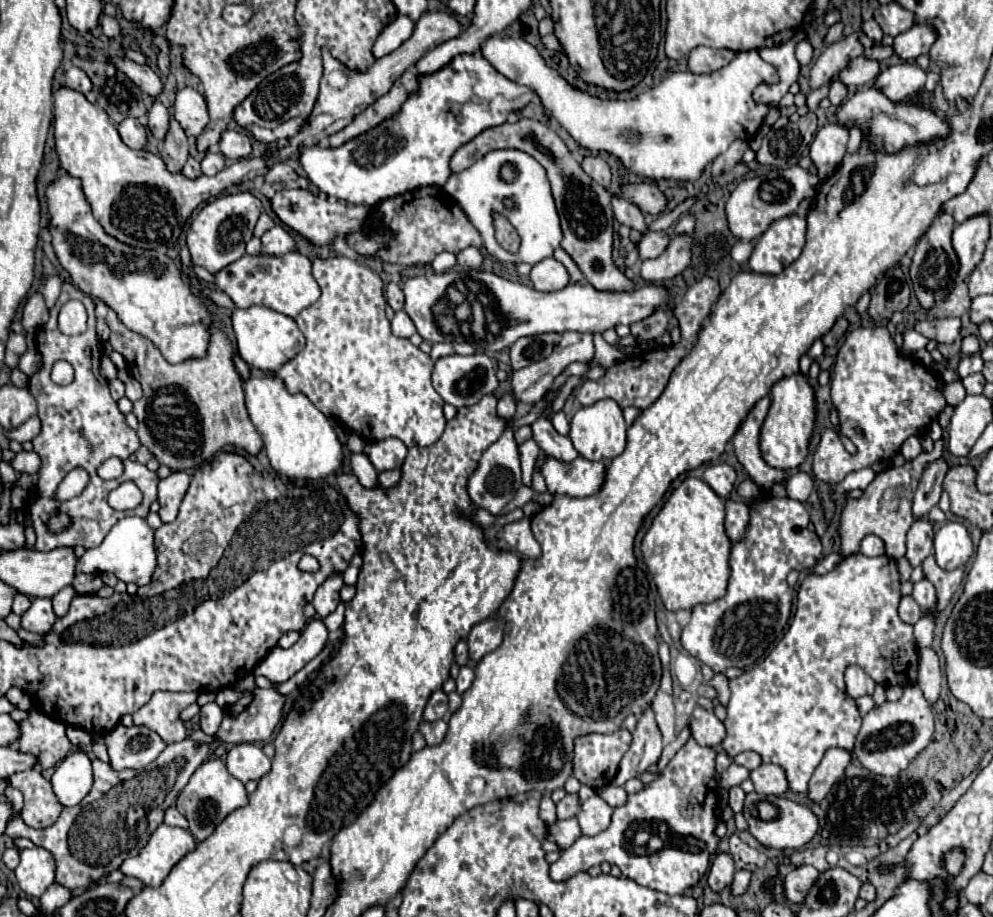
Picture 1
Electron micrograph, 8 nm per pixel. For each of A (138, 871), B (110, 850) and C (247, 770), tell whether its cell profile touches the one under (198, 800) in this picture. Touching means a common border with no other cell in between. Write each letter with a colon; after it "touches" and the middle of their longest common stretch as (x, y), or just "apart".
A: touches (192, 835)
B: touches (188, 781)
C: touches (231, 773)

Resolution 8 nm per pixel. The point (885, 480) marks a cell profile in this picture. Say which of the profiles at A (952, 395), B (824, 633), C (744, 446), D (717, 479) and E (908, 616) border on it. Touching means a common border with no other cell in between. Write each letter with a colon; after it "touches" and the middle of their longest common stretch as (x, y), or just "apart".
A: apart
B: touches (891, 557)
C: apart
D: apart
E: apart

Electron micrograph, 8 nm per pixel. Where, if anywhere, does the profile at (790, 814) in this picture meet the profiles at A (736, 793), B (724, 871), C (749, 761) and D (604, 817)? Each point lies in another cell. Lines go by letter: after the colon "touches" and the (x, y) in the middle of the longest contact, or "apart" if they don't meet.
A: touches (743, 803)
B: apart
C: apart
D: apart

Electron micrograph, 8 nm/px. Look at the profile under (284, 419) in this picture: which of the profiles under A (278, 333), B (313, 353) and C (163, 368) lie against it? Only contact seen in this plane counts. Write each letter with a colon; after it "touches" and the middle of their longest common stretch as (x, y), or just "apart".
A: touches (263, 372)
B: touches (301, 393)
C: touches (248, 413)

